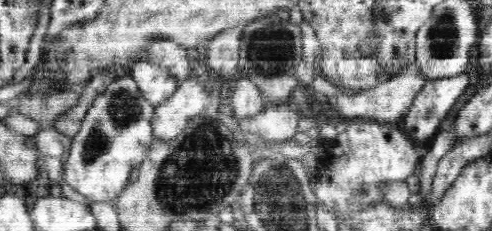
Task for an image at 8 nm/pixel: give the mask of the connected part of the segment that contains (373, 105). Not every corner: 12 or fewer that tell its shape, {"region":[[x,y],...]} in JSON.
{"region":[[414,64],[372,90],[334,97],[342,119],[399,122],[427,81]]}

